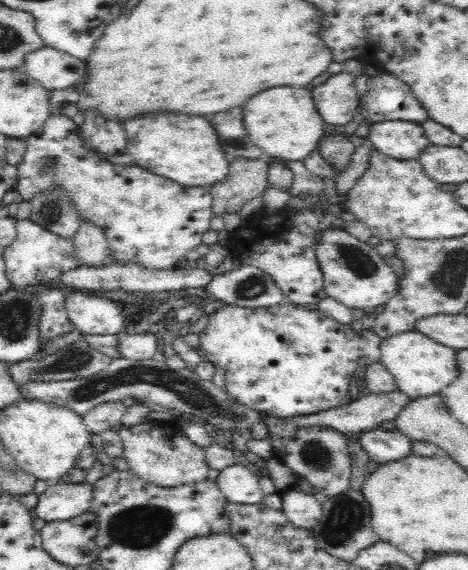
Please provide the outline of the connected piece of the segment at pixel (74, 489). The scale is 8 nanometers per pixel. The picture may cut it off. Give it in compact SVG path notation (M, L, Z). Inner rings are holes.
M54 483L48 485L37 498L32 514L36 514L46 524L68 521L88 512L92 505L92 484Z

